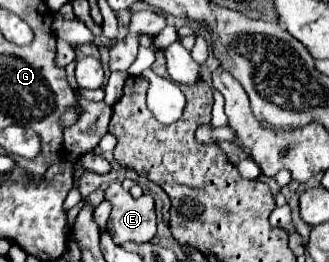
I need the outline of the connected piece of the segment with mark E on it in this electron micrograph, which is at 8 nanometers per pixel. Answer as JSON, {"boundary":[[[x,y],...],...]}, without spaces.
{"boundary":[[[120,182],[110,184],[106,190],[106,200],[112,202],[112,214],[108,220],[108,230],[116,244],[124,242],[150,242],[156,236],[156,212],[154,200],[148,194],[132,198]]]}

